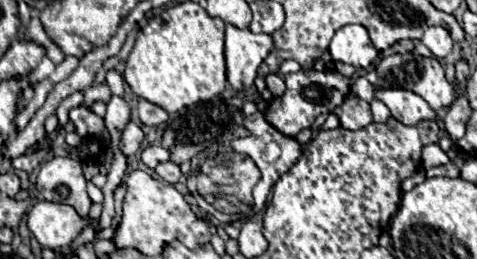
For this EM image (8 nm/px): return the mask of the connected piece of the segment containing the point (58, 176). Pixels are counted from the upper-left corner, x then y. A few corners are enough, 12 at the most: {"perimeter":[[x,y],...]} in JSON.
{"perimeter":[[54,157],[42,165],[36,189],[46,201],[88,215],[82,163]]}

